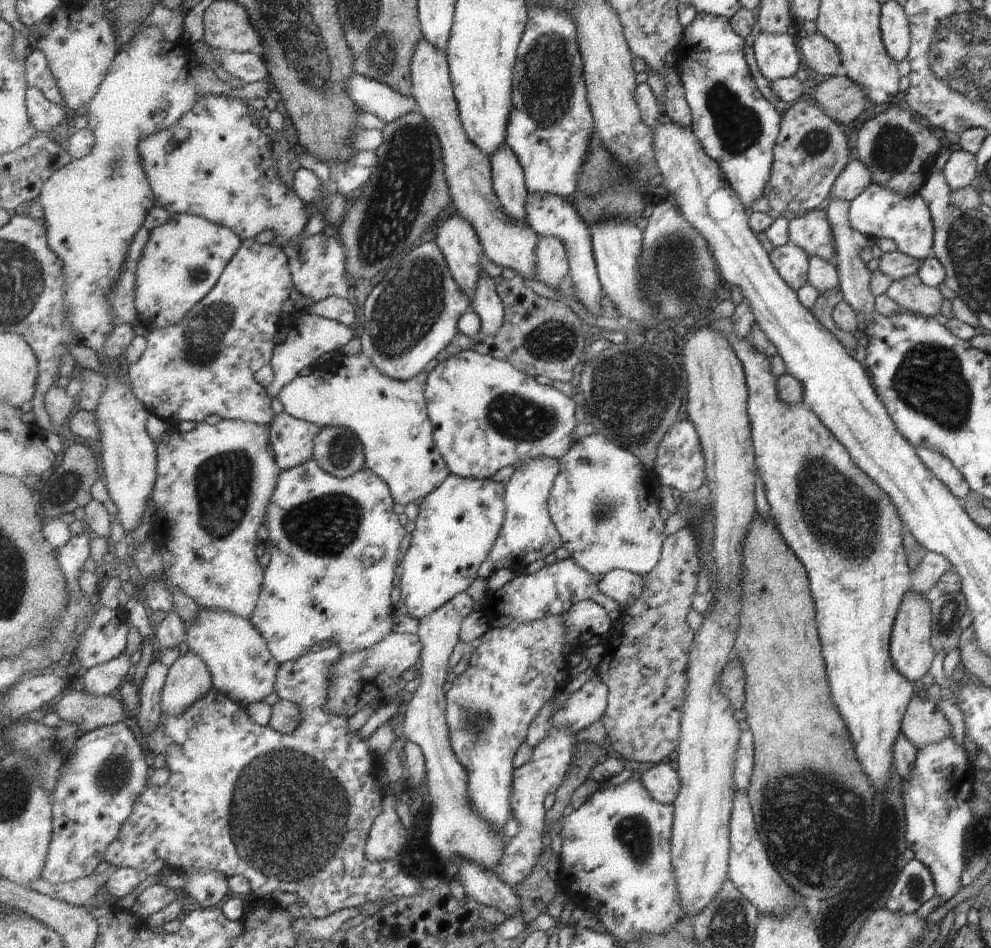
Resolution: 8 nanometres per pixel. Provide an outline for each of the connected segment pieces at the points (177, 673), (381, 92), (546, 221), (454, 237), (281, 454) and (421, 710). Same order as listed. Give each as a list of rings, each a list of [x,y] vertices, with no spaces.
[[[187,650],[170,666],[162,690],[162,709],[168,715],[180,715],[214,688],[211,671],[195,652]]]
[[[355,72],[347,90],[361,111],[378,116],[385,123],[398,121],[406,114],[418,112],[415,98],[399,94],[392,86]]]
[[[529,193],[526,202],[527,221],[532,229],[541,237],[559,237],[565,244],[570,256],[570,275],[578,290],[579,302],[595,316],[607,316],[609,303],[606,293],[603,290],[602,282],[598,275],[598,263],[596,262],[592,234],[588,224],[573,202],[559,195],[541,195]]]
[[[456,212],[438,226],[435,241],[442,248],[460,289],[472,296],[482,270],[481,264],[486,261],[486,251],[475,227]]]
[[[287,412],[275,417],[270,437],[278,465],[283,471],[314,458],[314,440],[322,431],[317,423],[295,418]]]
[[[467,592],[455,595],[441,609],[420,620],[418,635],[422,640],[422,660],[417,671],[420,685],[407,696],[407,709],[404,712],[402,732],[407,740],[416,742],[426,758],[426,782],[433,815],[430,818],[429,840],[432,848],[441,858],[449,859],[455,855],[477,863],[485,870],[495,874],[499,866],[508,839],[503,838],[492,824],[479,814],[472,805],[469,796],[469,775],[459,762],[452,747],[449,725],[447,722],[446,693],[443,684],[449,676],[449,658],[457,643],[461,642],[460,632],[463,621],[473,612],[475,600]]]

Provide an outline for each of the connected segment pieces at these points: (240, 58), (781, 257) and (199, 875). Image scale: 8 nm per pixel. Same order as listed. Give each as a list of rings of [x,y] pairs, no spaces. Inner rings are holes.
[[[222,51],[223,70],[246,83],[259,83],[270,77],[263,54],[240,53],[239,51]]]
[[[789,242],[768,253],[770,263],[777,274],[796,291],[806,283],[808,275],[808,256],[793,243]]]
[[[194,870],[185,873],[185,888],[201,908],[210,909],[223,902],[230,892],[229,877],[217,871]]]

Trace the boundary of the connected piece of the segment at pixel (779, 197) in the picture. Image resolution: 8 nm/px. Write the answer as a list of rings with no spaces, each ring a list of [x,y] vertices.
[[[799,101],[789,105],[780,120],[777,138],[772,148],[771,170],[762,194],[772,208],[772,215],[775,216],[785,209],[792,210],[800,204],[799,202],[801,202],[801,210],[808,208],[809,211],[815,211],[815,208],[830,196],[832,182],[849,162],[850,151],[850,135],[841,125],[830,119],[817,104],[811,105]]]

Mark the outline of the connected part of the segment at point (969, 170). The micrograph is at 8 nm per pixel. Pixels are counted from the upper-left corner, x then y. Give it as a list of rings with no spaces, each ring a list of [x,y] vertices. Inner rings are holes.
[[[954,151],[942,168],[944,179],[951,191],[963,188],[975,178],[975,157],[965,151]]]

